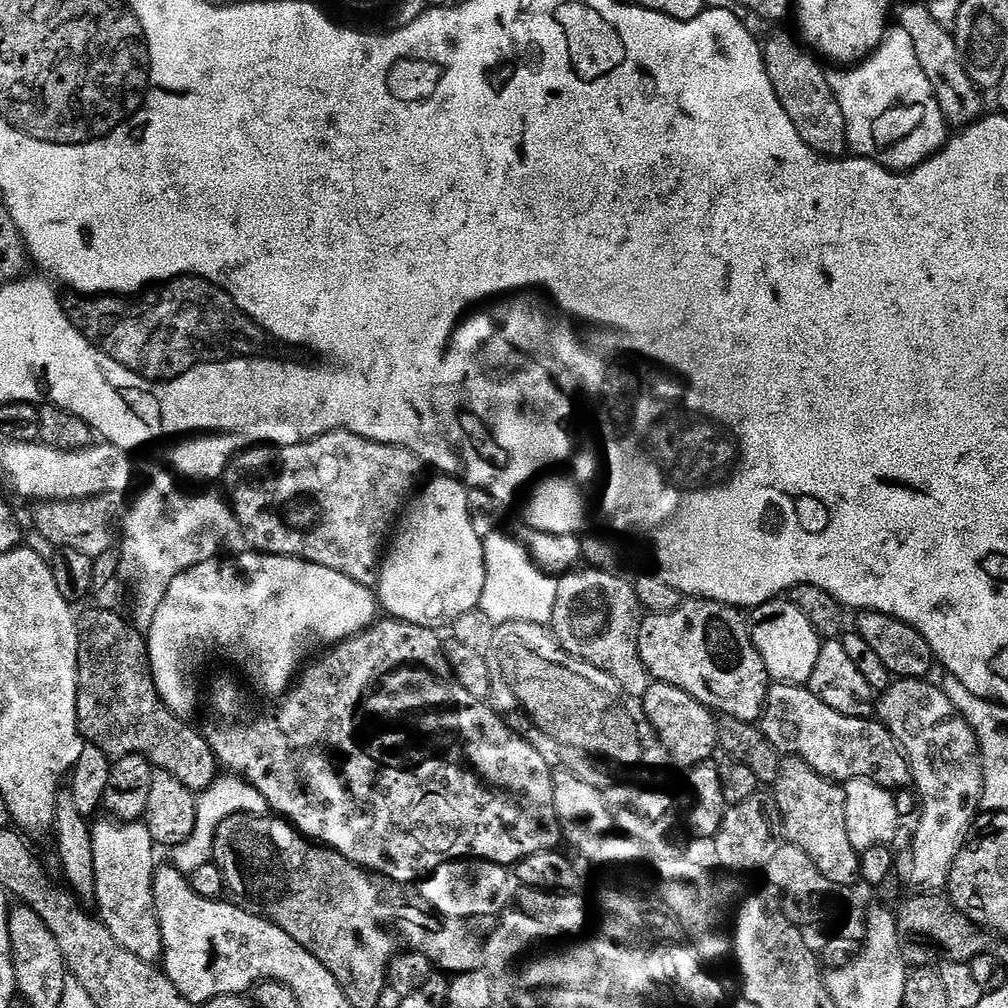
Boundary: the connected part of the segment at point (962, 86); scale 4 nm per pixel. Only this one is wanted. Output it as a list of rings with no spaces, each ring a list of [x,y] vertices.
[[[904,4],[900,8],[898,27],[910,34],[910,42],[914,42],[914,54],[932,83],[938,106],[942,110],[945,121],[949,125],[967,126],[973,120],[981,119],[985,111],[981,89],[968,76],[964,68],[964,58],[956,49],[955,35],[945,25],[936,21],[933,9],[924,4]]]

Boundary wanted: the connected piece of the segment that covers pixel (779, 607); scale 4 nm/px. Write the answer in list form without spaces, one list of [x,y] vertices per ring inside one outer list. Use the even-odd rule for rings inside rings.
[[[777,598],[760,605],[760,629],[752,634],[752,641],[760,652],[769,677],[782,684],[807,685],[810,674],[814,674],[814,662],[818,662],[822,638],[810,626],[810,618],[792,604],[791,599]]]

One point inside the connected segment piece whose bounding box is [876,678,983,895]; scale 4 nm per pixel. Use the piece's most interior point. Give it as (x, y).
(942, 750)

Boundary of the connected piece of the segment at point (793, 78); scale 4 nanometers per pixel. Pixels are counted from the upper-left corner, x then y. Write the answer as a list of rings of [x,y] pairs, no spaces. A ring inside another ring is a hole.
[[[776,36],[769,44],[763,45],[764,65],[768,67],[768,77],[774,86],[774,94],[782,110],[790,114],[790,122],[794,122],[794,130],[798,130],[806,146],[810,146],[821,156],[843,157],[848,148],[846,118],[842,118],[842,110],[830,90],[828,72],[823,68],[825,65],[818,62],[807,47],[793,40]]]

